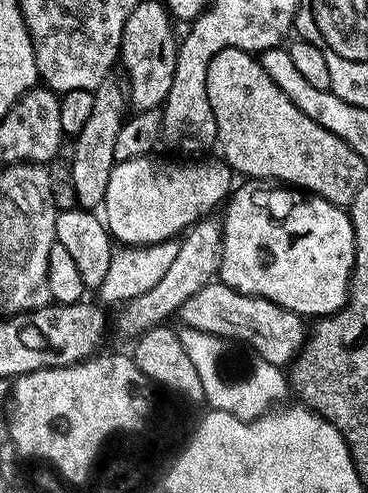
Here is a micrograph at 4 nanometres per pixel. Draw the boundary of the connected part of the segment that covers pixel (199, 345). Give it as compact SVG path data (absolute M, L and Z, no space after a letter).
M181 327L179 334L183 341L183 349L187 349L195 370L199 372L199 382L202 383L205 394L204 402L209 403L208 406L212 410L231 413L240 419L258 419L261 415L274 410L275 405L284 400L281 398L285 394L287 396L290 394L289 381L282 368L257 359L254 367L250 369L249 375L237 380L225 379L224 373L221 372L221 354L227 347L226 340L215 337L211 333L199 333L199 329L190 327Z

